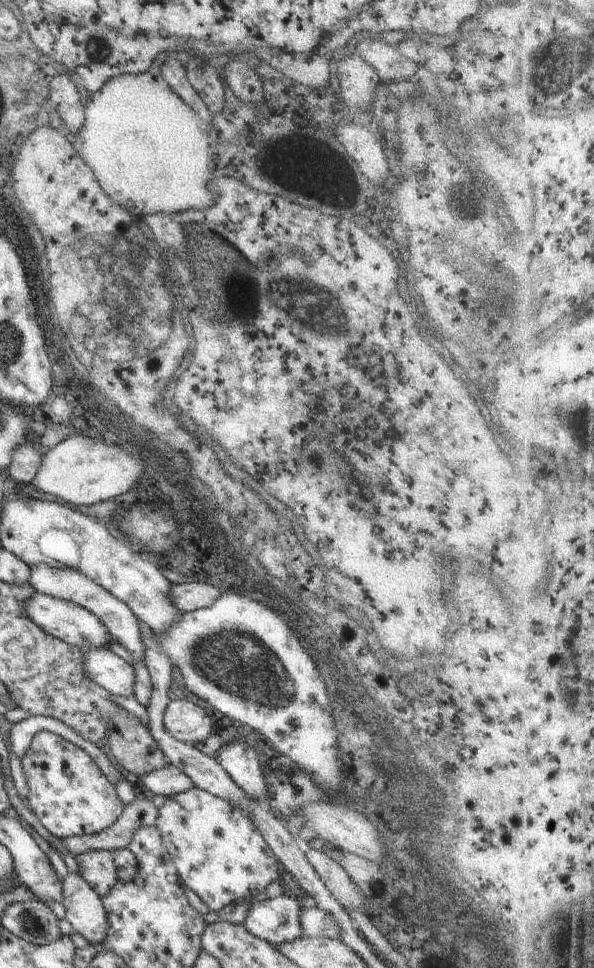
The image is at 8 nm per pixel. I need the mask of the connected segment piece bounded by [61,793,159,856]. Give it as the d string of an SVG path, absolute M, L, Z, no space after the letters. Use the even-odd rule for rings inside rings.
M138 793L137 799L131 805L125 806L122 814L112 826L95 835L82 835L79 837L68 837L62 839L62 844L69 850L72 856L76 856L86 851L110 851L118 849L128 849L131 838L136 831L142 827L156 827L159 817L159 808L151 801L151 797Z

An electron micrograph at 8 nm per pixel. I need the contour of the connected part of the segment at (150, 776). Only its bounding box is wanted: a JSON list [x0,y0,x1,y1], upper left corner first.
[138,765,194,796]

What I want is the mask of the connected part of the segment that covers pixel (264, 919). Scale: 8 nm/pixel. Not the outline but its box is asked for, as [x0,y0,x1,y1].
[243,893,304,945]

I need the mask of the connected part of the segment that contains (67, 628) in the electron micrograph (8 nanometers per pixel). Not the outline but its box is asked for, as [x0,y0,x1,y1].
[23,592,113,652]

